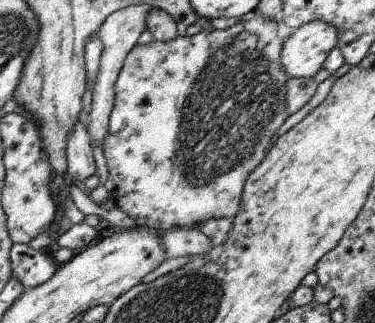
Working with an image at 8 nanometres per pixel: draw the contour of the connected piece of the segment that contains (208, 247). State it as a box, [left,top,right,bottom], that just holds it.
[158,228,218,259]

